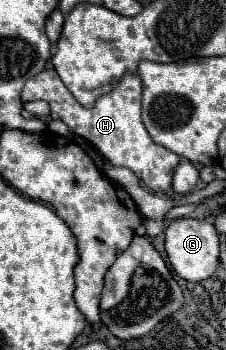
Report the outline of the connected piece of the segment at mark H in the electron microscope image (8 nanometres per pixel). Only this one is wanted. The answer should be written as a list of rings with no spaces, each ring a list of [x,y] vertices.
[[[45,69],[25,83],[21,101],[47,101],[51,105],[51,119],[61,119],[75,135],[87,139],[113,165],[131,169],[139,177],[139,181],[143,181],[153,193],[163,193],[171,187],[173,171],[179,165],[179,157],[173,151],[167,151],[165,147],[153,143],[153,139],[147,135],[147,129],[141,123],[141,89],[143,87],[139,75],[127,73],[113,87],[113,91],[101,95],[93,107],[81,107],[81,103],[67,91],[59,75],[55,75],[55,69]]]

